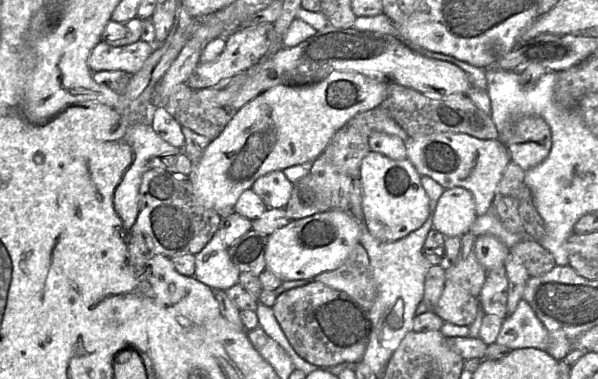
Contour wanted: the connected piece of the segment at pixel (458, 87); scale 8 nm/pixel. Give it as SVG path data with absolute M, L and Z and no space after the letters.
M328 25L298 45L283 46L267 57L226 108L237 111L273 86L312 84L337 71L356 72L387 83L397 83L433 98L454 93L467 94L472 86L471 78L463 69L450 62L420 54L400 36Z

